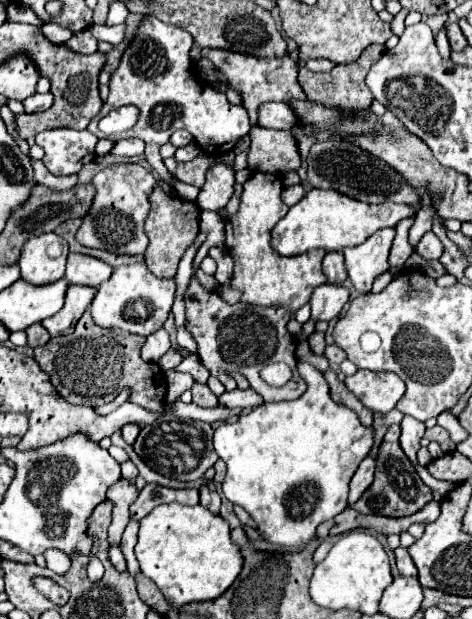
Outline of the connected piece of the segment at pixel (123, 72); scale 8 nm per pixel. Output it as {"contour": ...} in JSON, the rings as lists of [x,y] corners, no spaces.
{"contour":[[[146,16],[142,26],[138,28],[130,48],[124,52],[118,70],[112,74],[110,96],[104,102],[104,108],[88,124],[88,130],[92,134],[96,134],[98,138],[114,140],[114,136],[100,134],[98,120],[102,116],[106,116],[112,108],[120,108],[124,104],[138,106],[140,120],[130,132],[122,134],[122,138],[144,140],[146,142],[144,156],[146,156],[148,164],[166,182],[178,182],[178,178],[172,172],[168,172],[168,168],[162,164],[162,158],[160,158],[160,146],[170,140],[174,130],[184,128],[184,130],[192,132],[196,144],[202,150],[212,148],[214,156],[232,150],[236,146],[236,142],[248,134],[248,112],[244,112],[242,106],[230,104],[224,94],[216,92],[204,80],[196,78],[194,64],[188,56],[192,44],[194,44],[194,40],[186,30],[182,30],[178,26],[168,26],[168,24],[160,22],[158,18]]]}

